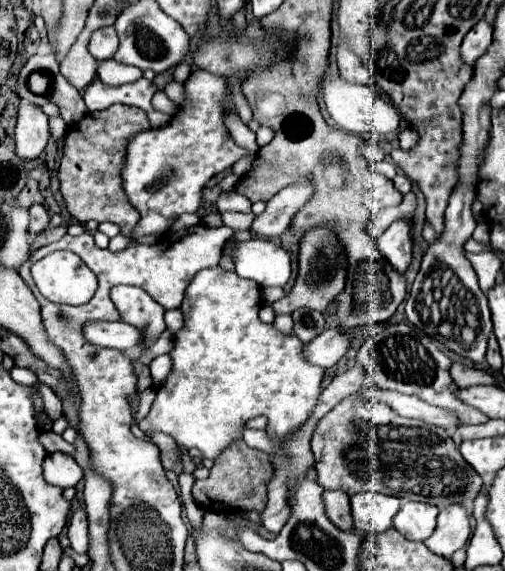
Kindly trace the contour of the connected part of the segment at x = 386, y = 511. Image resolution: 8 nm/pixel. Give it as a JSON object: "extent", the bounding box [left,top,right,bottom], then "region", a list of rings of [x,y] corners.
{"extent":[350,491,400,533],"region":[[[362,491],[350,497],[354,527],[362,533],[384,533],[392,527],[392,517],[400,509],[400,499],[384,493]]]}

